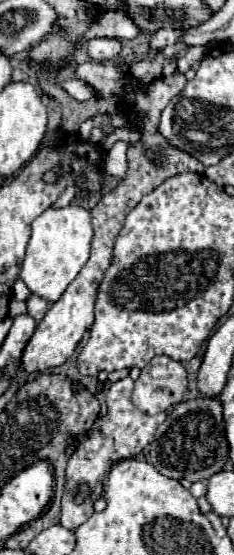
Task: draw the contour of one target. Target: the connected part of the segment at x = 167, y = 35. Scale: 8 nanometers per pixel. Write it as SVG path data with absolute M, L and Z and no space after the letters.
M160 29L160 31L156 31L156 33L152 33L152 35L150 35L148 45L150 45L150 49L154 49L156 53L162 53L162 49L164 49L166 45L174 45L174 43L178 41L178 37L180 37L180 35L182 35L182 31L180 31L180 29L176 29L176 31Z

